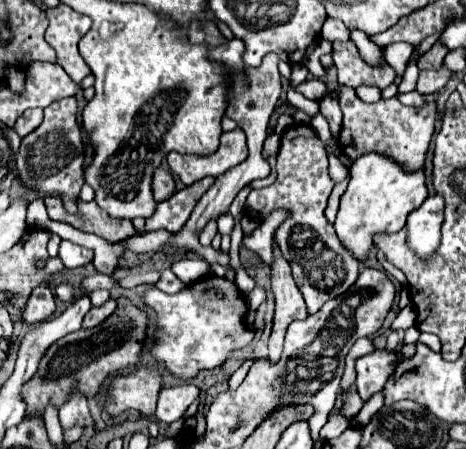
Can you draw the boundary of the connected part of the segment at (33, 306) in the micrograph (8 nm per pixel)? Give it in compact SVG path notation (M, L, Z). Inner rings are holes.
M37 286L35 292L31 294L31 300L29 300L27 310L23 314L23 320L29 326L39 324L39 322L51 318L53 312L55 312L55 308L57 308L57 298L49 290L49 286Z

